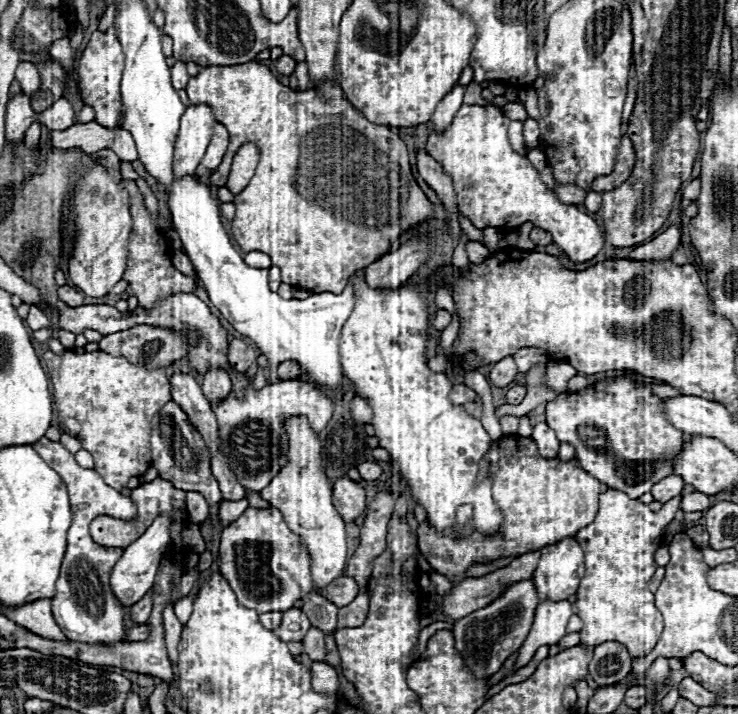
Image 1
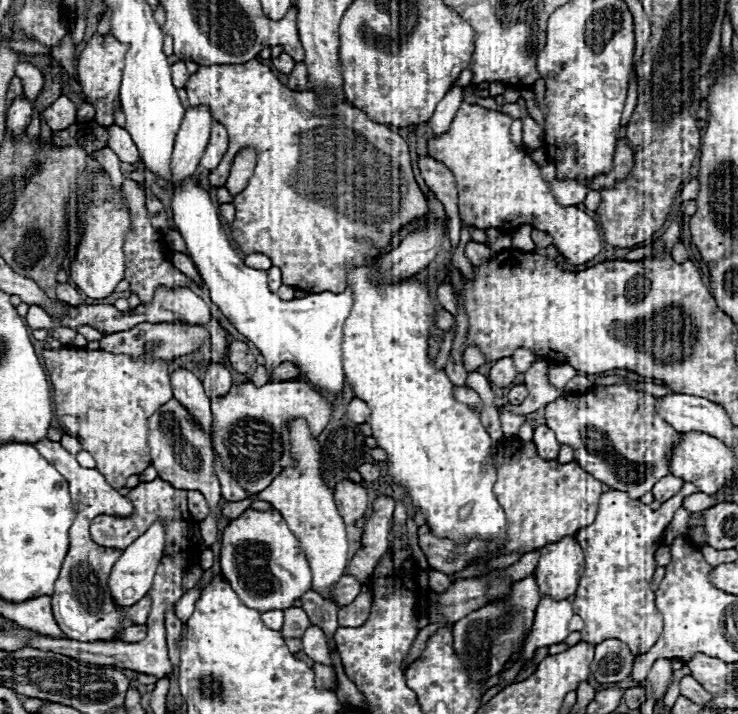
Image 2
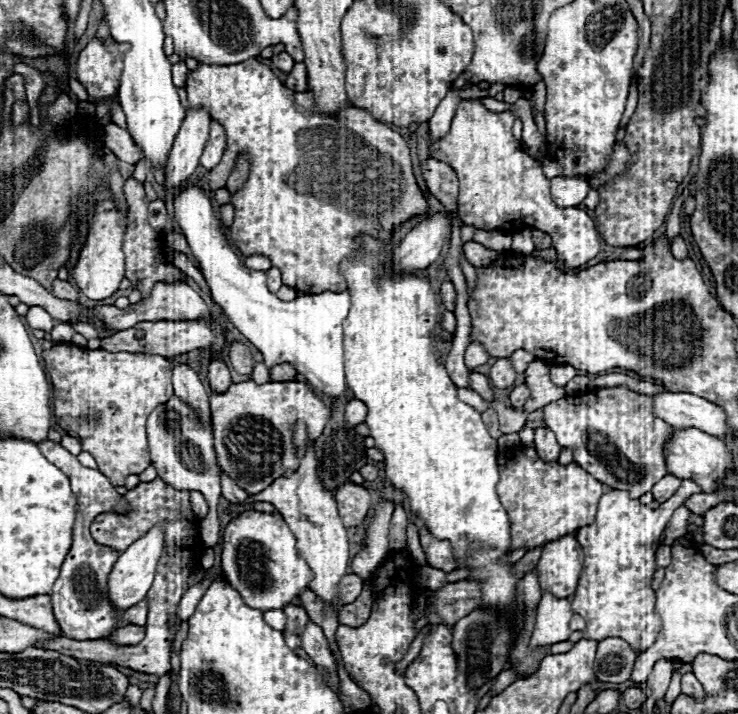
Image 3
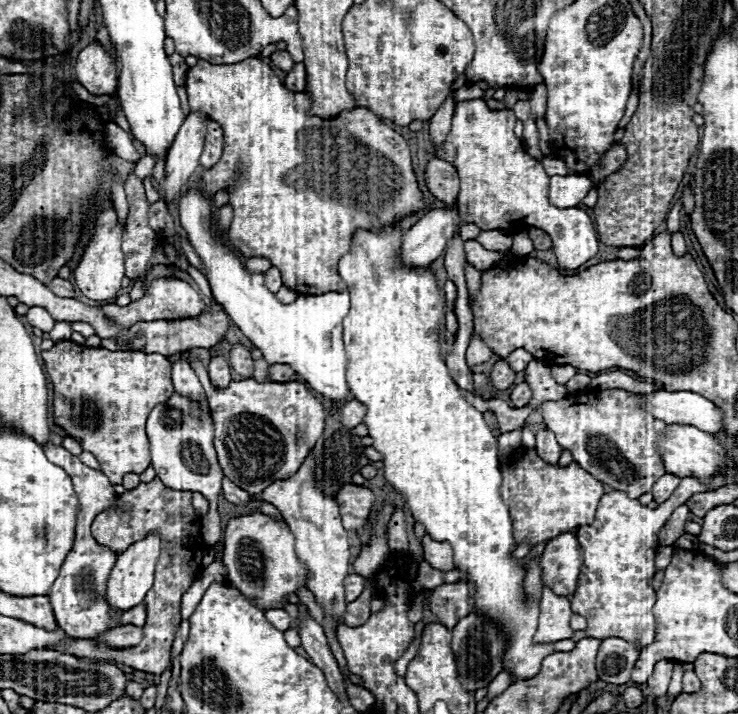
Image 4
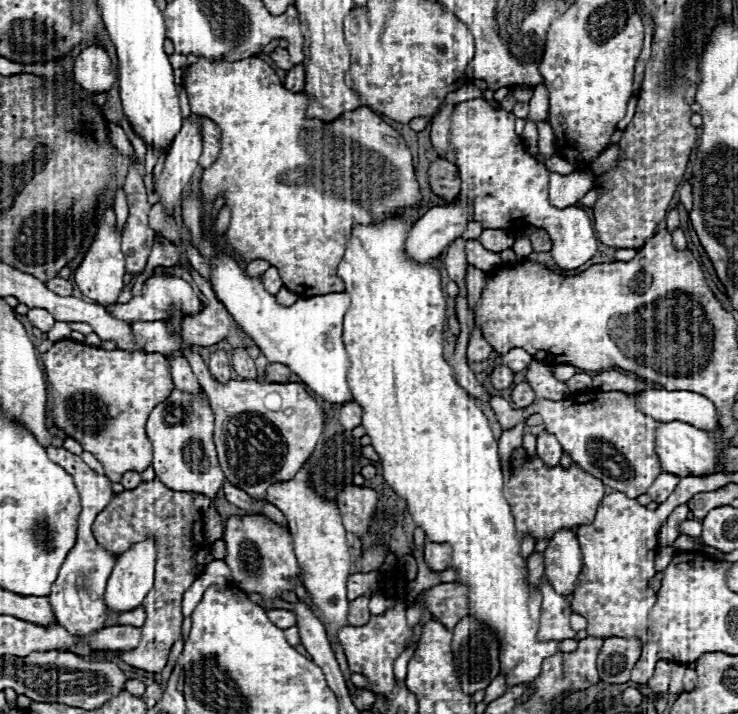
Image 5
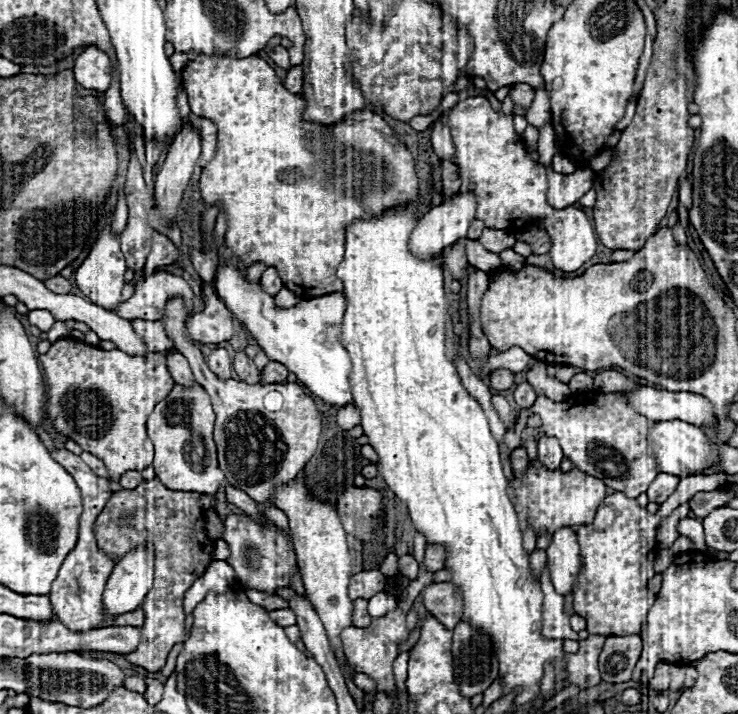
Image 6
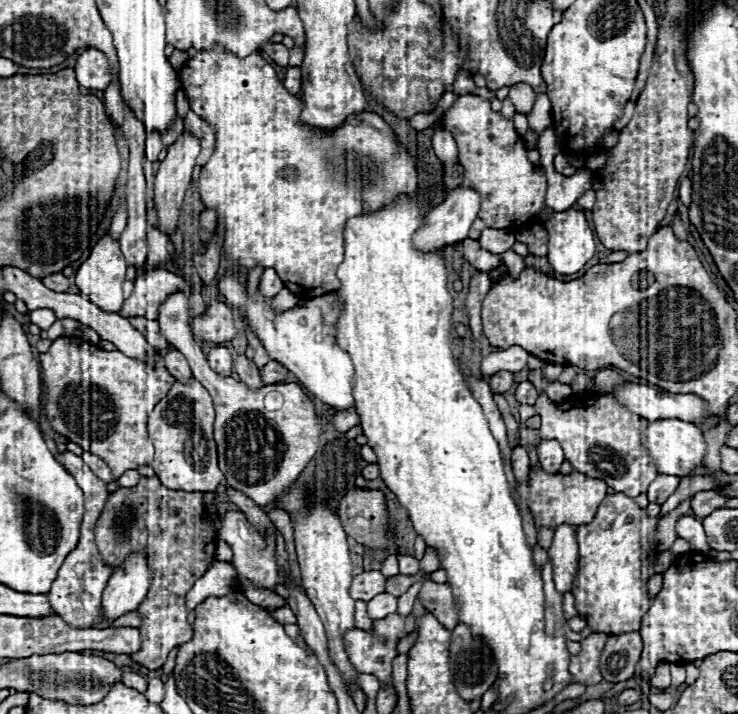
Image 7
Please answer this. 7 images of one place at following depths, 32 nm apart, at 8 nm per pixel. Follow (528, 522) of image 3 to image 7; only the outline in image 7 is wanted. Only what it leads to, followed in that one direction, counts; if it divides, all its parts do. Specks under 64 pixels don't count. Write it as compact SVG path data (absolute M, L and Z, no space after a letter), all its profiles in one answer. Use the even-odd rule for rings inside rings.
M540 466L530 470L530 480L526 486L518 484L518 492L520 492L522 500L528 504L536 526L548 526L548 528L556 528L564 522L568 522L572 526L592 522L598 504L606 498L606 490L608 490L608 486L604 480L590 478L580 472L572 472L570 476L546 474Z

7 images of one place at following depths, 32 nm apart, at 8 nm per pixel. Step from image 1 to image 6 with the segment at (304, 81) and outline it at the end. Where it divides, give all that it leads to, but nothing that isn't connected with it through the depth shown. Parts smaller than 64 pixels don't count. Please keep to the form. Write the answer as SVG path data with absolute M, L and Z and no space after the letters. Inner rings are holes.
M292 66L288 68L288 76L284 80L284 86L292 92L298 94L302 90L302 66Z

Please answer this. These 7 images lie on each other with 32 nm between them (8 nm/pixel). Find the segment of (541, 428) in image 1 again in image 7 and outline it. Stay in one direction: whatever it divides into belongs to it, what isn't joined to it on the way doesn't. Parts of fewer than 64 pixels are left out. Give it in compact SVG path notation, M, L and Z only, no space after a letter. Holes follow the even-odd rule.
M542 440L538 444L538 460L544 472L548 474L558 474L562 462L564 462L564 452L556 440Z

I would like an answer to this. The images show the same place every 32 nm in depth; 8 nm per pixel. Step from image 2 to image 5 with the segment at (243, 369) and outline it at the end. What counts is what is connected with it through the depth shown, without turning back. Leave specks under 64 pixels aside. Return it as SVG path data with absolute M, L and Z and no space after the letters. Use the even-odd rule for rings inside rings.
M236 348L236 350L234 350L232 366L234 366L236 374L238 374L238 376L242 376L244 380L258 380L254 360L246 354L246 350L244 350L244 348Z

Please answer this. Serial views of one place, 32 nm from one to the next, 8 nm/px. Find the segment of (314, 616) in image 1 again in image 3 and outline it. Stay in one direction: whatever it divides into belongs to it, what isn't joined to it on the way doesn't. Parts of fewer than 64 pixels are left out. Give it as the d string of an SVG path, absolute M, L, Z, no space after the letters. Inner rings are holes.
M304 590L298 598L300 598L300 602L302 602L302 606L304 606L306 614L308 614L308 618L310 618L312 622L316 622L318 626L322 626L322 630L324 630L324 634L326 634L326 638L328 638L332 653L342 665L340 650L338 650L336 640L334 640L334 634L336 634L336 628L338 628L338 620L336 620L336 616L334 616L334 610L330 610L324 602L320 602L310 590Z

